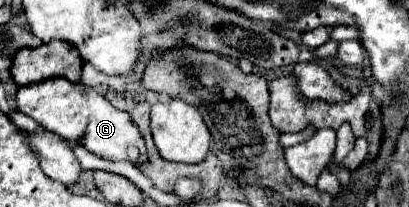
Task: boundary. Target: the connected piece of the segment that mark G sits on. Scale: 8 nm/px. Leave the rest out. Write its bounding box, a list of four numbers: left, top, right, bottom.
[17,78,147,164]

